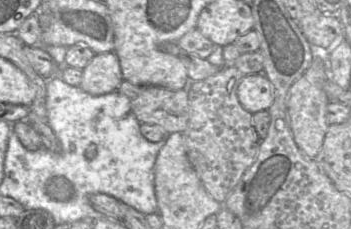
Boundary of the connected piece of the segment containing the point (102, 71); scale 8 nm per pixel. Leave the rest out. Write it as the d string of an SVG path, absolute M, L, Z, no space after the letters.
M106 52L95 54L82 69L78 87L92 96L99 96L116 91L122 81L117 55L114 52Z

